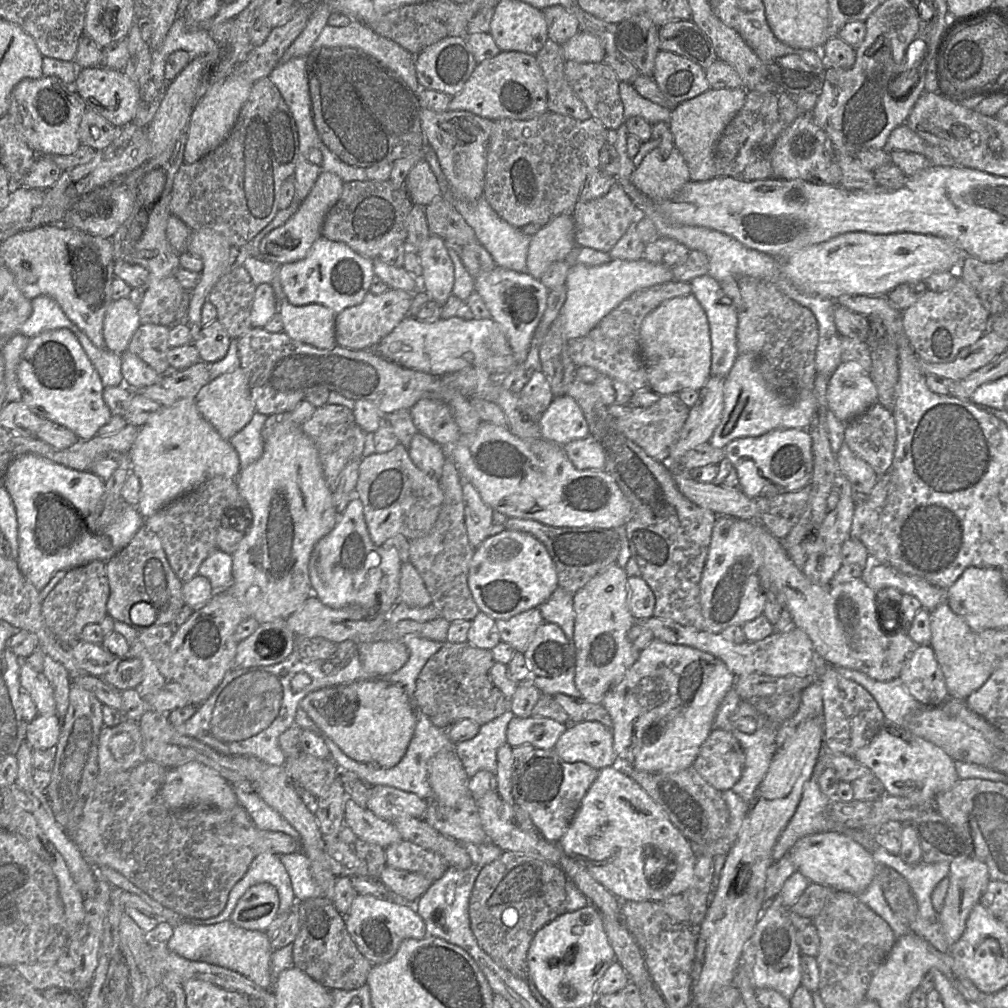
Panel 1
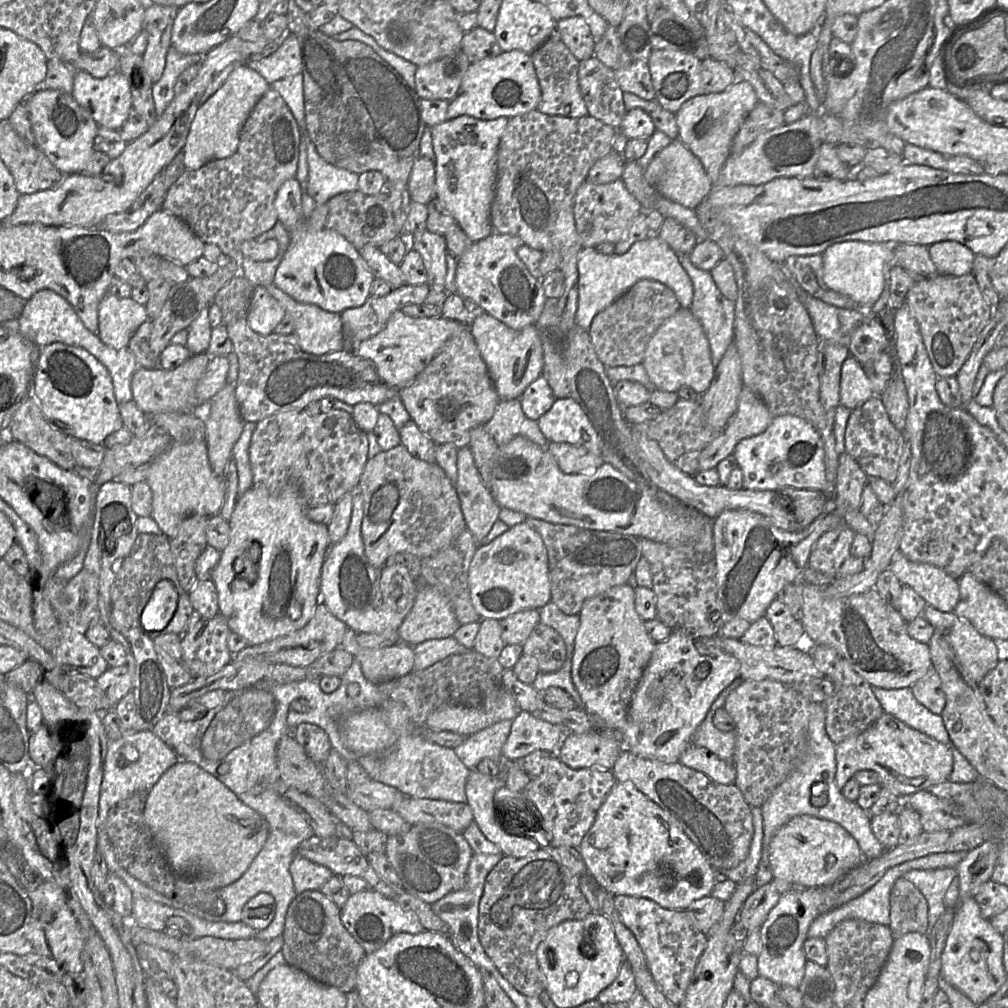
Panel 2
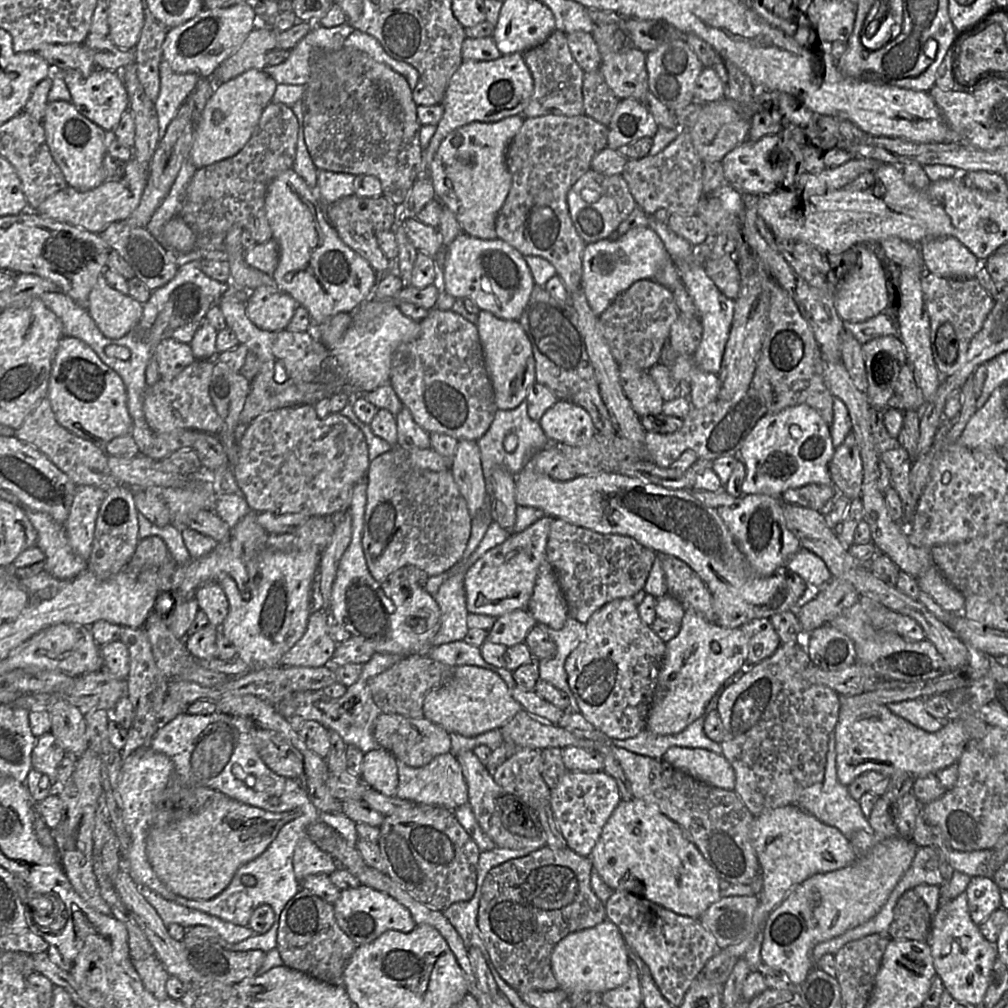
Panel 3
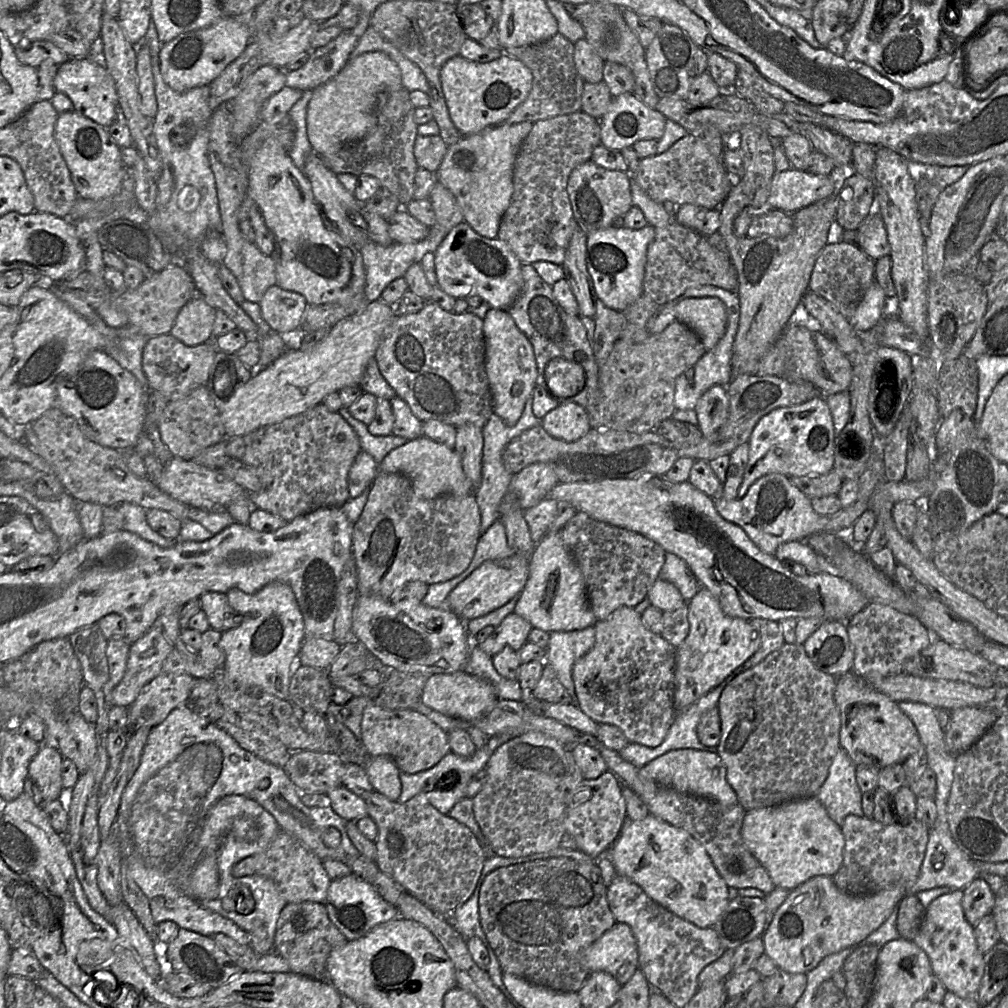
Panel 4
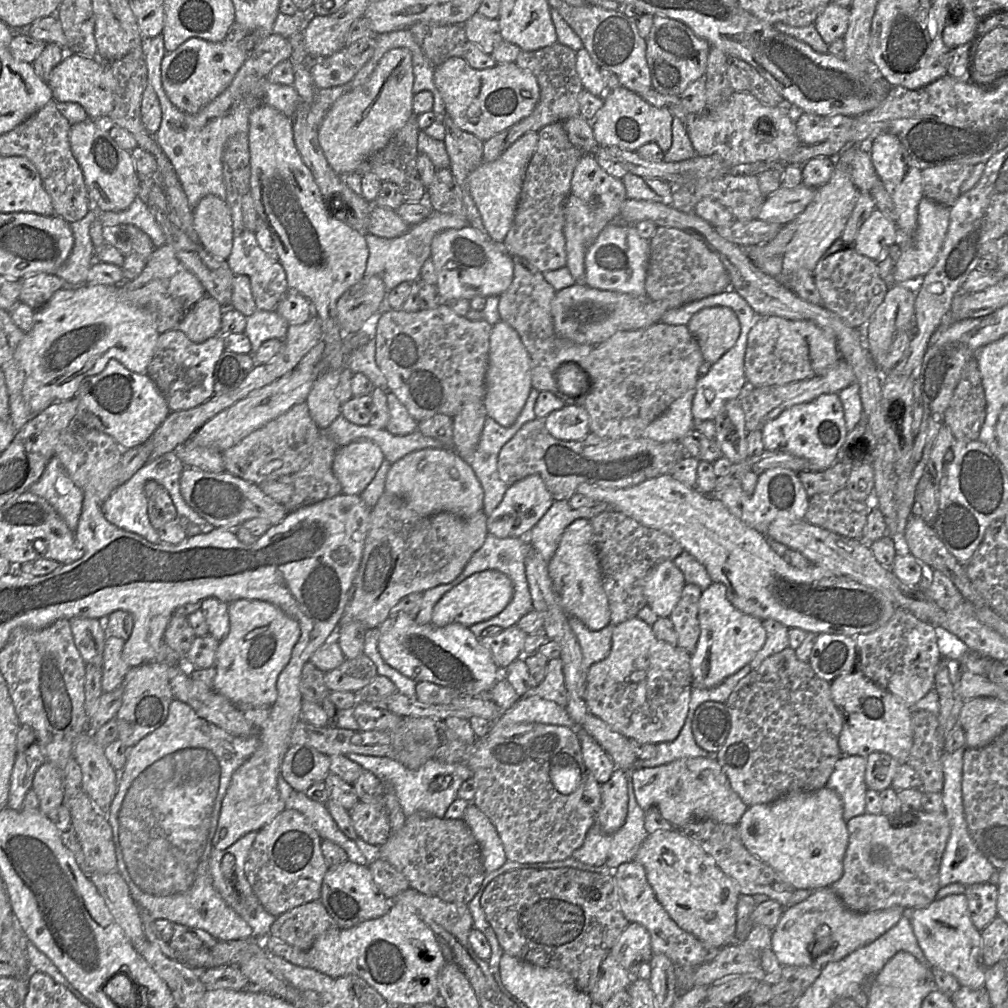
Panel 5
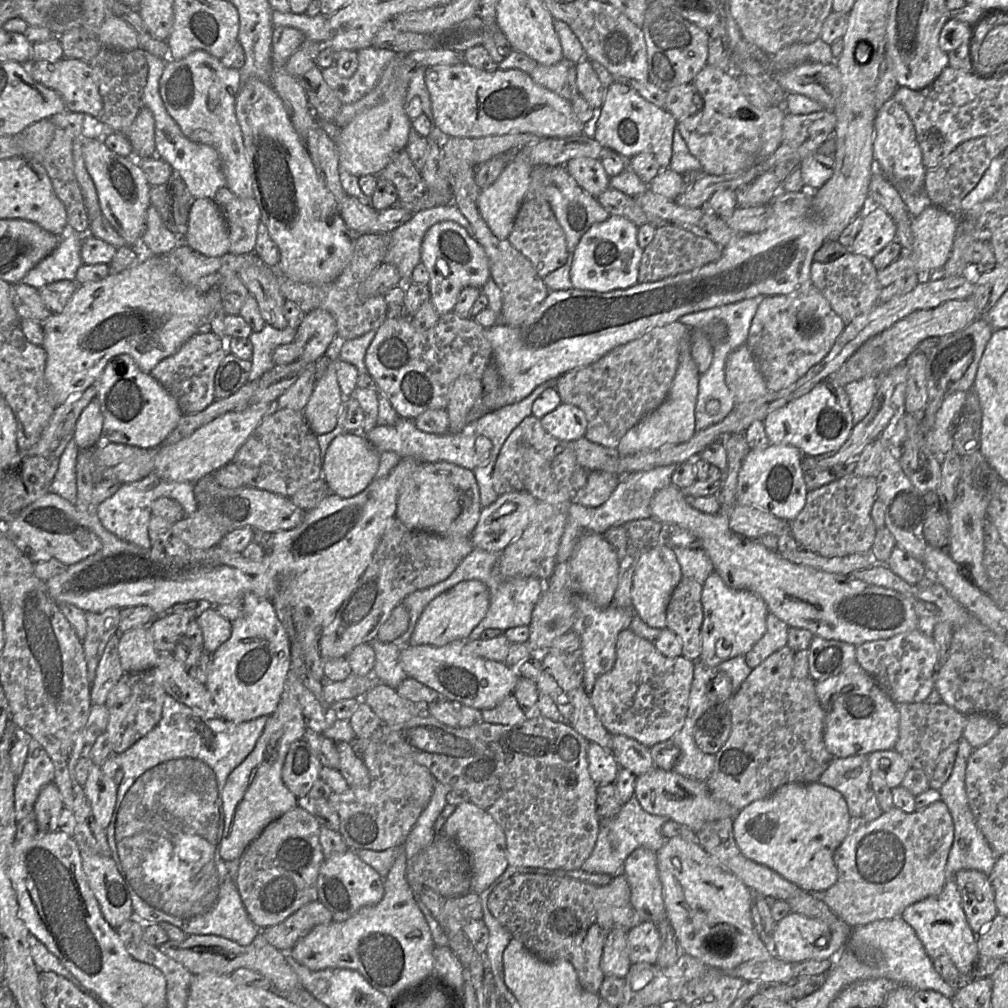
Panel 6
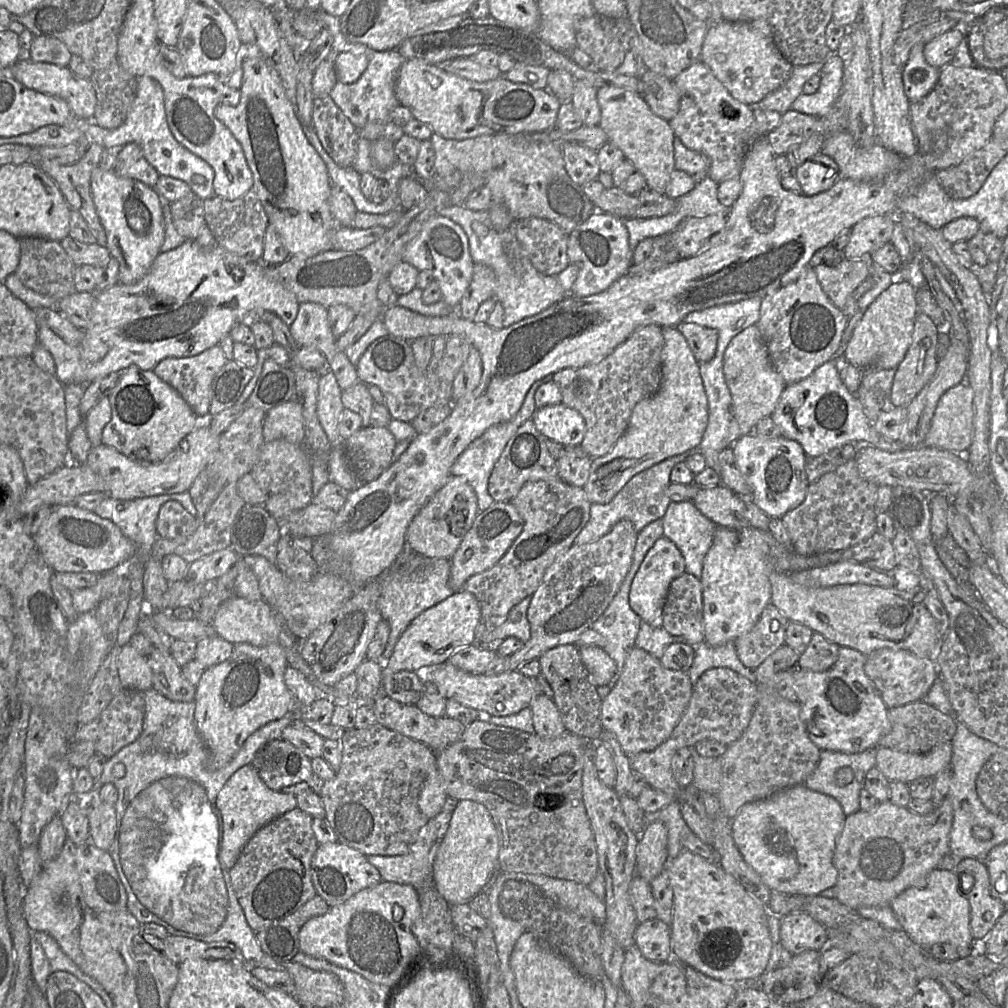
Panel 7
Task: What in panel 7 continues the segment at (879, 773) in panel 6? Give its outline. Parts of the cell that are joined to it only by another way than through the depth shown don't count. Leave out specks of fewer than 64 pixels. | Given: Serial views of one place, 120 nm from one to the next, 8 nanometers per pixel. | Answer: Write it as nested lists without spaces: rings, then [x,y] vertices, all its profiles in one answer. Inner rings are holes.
[[[952,743],[936,746],[925,754],[909,754],[885,747],[879,747],[876,754],[876,768],[889,782],[910,782],[921,778],[934,778],[940,772],[950,769]]]

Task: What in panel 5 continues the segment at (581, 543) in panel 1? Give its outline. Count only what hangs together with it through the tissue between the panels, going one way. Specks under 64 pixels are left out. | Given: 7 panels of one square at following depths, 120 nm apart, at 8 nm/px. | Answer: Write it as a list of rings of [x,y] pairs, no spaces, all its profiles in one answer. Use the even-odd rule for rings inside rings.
[[[614,509],[603,511],[589,521],[608,598],[610,624],[615,626],[635,617],[647,604],[644,583],[648,572],[661,562],[673,561],[684,549],[668,534],[646,527]]]

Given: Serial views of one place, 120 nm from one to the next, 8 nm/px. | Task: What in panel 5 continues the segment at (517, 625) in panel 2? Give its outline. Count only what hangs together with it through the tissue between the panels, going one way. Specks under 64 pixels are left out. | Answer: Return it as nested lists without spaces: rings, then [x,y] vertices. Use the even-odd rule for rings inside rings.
[[[515,624],[494,637],[479,638],[479,643],[490,652],[495,664],[504,670],[514,660],[524,656],[526,637],[527,634]]]

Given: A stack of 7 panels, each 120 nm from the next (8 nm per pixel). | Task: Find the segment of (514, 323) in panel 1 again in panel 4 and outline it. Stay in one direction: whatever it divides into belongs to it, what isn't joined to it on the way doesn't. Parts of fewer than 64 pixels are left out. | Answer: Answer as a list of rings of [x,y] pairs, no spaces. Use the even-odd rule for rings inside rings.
[[[466,222],[454,227],[435,251],[438,287],[454,298],[479,296],[496,309],[507,310],[518,297],[523,285],[521,265],[507,243],[481,236]]]

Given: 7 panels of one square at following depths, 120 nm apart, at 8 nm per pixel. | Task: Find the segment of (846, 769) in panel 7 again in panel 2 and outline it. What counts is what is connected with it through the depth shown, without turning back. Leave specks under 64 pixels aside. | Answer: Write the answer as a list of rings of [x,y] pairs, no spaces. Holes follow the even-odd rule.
[[[811,702],[808,739],[803,761],[761,807],[765,831],[764,848],[769,848],[770,837],[793,817],[809,815],[833,821],[842,826],[857,841],[866,860],[879,857],[886,849],[872,831],[869,814],[856,801],[847,799],[835,783],[836,745],[827,734],[825,720],[824,704]]]

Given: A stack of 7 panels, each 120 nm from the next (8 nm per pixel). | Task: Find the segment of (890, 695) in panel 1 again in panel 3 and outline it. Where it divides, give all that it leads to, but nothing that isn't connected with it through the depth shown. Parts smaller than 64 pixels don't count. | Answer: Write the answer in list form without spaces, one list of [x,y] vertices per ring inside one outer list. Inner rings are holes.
[[[922,698],[892,702],[886,704],[886,706],[897,716],[904,718],[926,732],[937,732],[944,725],[944,722],[939,721],[926,711]]]

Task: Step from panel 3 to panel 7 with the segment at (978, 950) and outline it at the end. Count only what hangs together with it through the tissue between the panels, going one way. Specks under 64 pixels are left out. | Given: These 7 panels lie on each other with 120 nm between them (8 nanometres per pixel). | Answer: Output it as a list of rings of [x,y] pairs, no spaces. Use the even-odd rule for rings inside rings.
[[[934,869],[925,878],[924,887],[909,887],[896,896],[889,907],[898,919],[901,930],[903,930],[913,942],[921,947],[929,948],[937,943],[950,943],[958,951],[959,956],[966,956],[974,950],[975,941],[973,939],[969,925],[969,903],[959,888],[959,877],[956,872],[945,869]]]

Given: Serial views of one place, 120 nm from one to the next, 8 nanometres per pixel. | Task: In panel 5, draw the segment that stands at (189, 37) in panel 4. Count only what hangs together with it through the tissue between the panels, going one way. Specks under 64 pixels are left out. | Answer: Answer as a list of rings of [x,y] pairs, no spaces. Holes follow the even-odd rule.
[[[189,38],[174,51],[166,52],[161,63],[163,89],[180,111],[195,114],[230,86],[246,58],[244,50],[226,40],[209,42]]]

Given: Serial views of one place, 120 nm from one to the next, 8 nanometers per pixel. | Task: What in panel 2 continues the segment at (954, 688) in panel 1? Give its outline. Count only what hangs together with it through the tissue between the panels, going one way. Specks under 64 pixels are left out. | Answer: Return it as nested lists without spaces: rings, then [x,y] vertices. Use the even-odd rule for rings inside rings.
[[[928,604],[923,615],[947,639],[960,674],[970,684],[978,686],[985,675],[999,663],[998,643],[979,633],[967,619],[954,612],[943,612]]]

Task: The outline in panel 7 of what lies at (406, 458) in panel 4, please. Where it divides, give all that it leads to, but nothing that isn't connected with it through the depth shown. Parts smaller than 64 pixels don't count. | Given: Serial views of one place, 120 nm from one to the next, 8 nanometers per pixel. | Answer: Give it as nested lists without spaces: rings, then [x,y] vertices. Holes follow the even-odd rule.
[[[451,475],[446,484],[412,519],[406,532],[406,547],[425,559],[450,559],[471,528],[478,512],[473,488],[464,478]]]

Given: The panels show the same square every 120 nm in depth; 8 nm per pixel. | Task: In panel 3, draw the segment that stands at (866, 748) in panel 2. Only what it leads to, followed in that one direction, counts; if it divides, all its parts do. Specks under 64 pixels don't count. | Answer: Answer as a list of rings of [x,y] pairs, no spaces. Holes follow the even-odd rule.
[[[840,696],[840,709],[834,730],[837,777],[845,786],[870,770],[889,777],[903,773],[914,778],[935,775],[957,763],[967,746],[967,734],[956,717],[950,717],[939,731],[930,733],[897,716],[884,704],[867,703],[852,707],[842,703],[846,697]]]

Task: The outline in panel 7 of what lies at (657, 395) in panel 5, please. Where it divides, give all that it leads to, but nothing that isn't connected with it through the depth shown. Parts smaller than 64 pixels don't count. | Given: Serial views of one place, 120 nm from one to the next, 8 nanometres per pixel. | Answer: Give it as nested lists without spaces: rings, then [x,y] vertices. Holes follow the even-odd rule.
[[[660,325],[640,326],[601,361],[579,368],[565,368],[552,375],[551,380],[561,391],[562,403],[577,410],[585,420],[586,432],[580,446],[589,457],[608,453],[626,431],[634,406],[658,391],[663,346]]]

